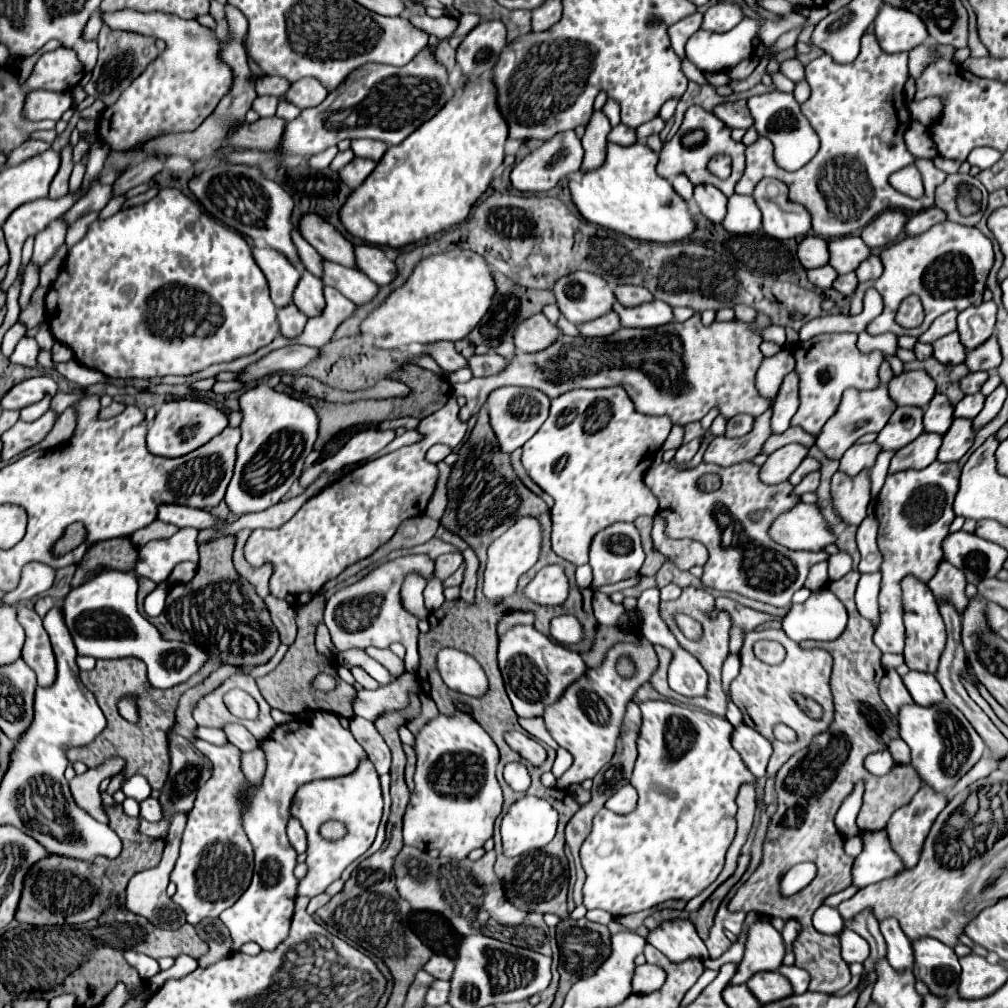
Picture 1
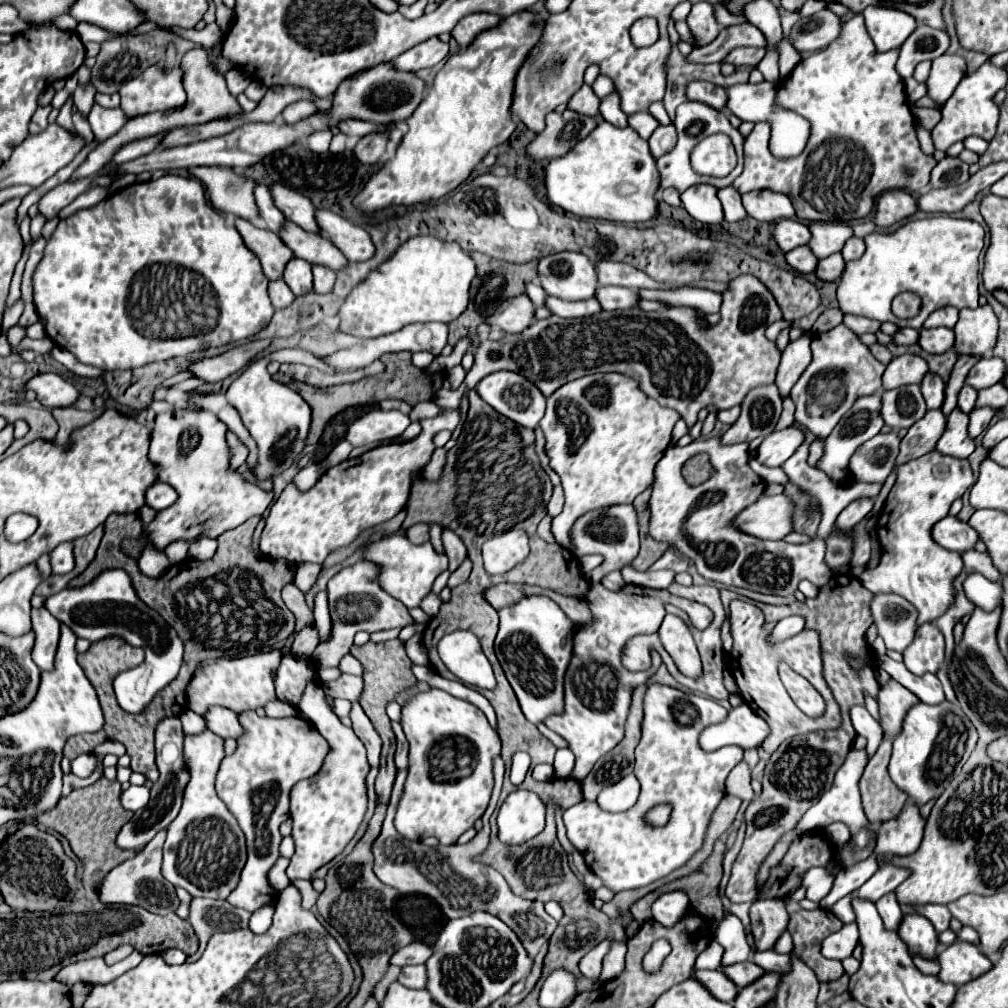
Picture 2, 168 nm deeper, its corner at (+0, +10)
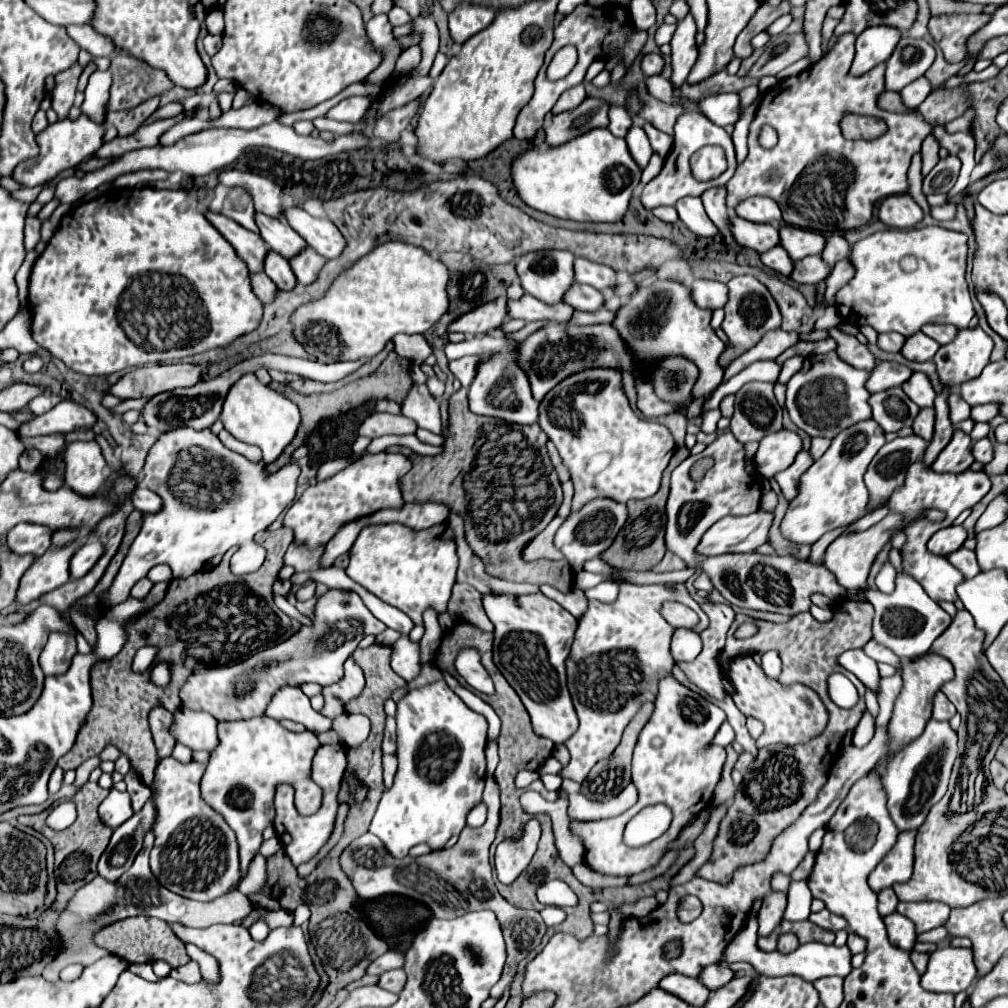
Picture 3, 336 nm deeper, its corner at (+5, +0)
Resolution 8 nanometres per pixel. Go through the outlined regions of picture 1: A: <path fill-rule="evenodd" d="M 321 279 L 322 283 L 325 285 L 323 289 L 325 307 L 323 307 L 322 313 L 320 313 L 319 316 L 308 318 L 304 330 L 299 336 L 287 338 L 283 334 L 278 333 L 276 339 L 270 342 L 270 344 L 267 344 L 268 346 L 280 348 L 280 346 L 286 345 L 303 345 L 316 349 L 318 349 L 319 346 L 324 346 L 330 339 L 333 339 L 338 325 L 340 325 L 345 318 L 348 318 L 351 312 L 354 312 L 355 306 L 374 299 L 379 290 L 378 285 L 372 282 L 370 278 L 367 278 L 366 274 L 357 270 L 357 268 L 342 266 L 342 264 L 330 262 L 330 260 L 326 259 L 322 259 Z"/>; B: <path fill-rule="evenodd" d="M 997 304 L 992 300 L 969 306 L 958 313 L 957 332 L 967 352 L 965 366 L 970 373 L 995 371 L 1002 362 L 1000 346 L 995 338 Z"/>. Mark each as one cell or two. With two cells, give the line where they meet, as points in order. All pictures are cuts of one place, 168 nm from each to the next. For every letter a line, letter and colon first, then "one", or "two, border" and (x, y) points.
A: two, border (325, 286), (329, 285), (339, 290), (357, 304)
B: two, border (993, 335), (978, 347), (967, 352)

